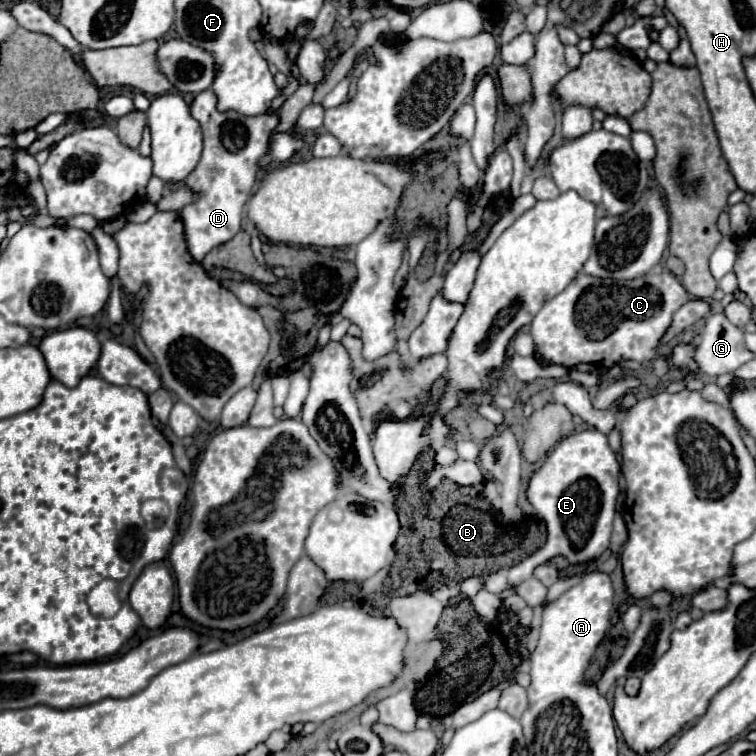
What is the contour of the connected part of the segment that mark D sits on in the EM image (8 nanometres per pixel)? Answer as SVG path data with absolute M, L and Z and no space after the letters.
M211 89L195 95L191 101L191 115L201 123L203 153L197 169L187 177L185 185L199 193L199 199L181 209L185 223L187 249L195 261L201 261L215 245L223 245L235 237L243 225L243 207L251 195L257 177L257 161L269 153L269 135L279 123L275 113L245 117L235 111L219 113L217 97Z

